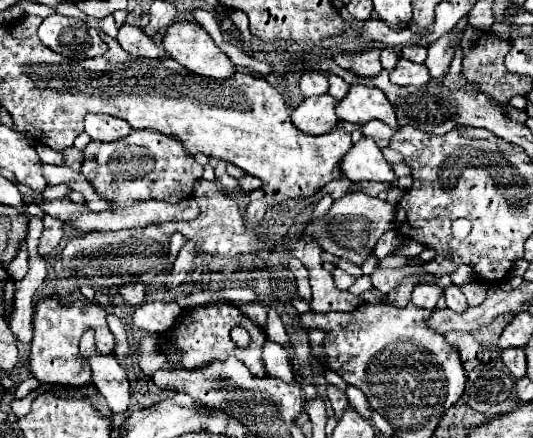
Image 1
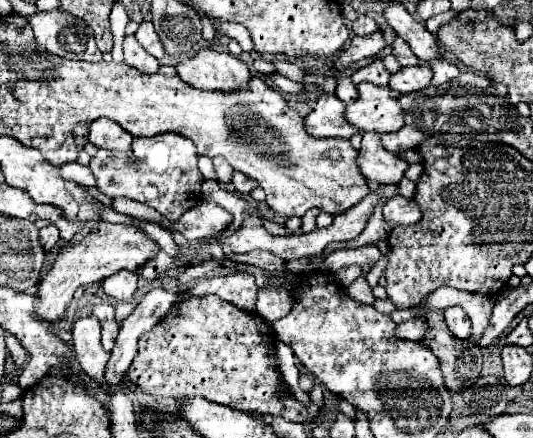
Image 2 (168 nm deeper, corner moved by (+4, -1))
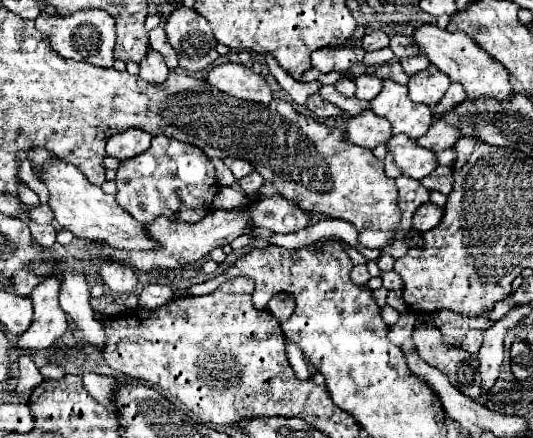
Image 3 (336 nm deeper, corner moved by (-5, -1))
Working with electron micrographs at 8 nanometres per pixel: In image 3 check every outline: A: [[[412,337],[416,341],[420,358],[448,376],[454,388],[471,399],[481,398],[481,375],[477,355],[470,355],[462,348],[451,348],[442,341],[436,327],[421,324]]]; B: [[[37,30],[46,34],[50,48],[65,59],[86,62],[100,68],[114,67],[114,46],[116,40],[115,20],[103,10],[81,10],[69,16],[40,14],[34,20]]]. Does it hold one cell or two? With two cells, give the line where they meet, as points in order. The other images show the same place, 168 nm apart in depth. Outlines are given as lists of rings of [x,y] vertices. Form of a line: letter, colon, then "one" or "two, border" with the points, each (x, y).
A: one
B: one

